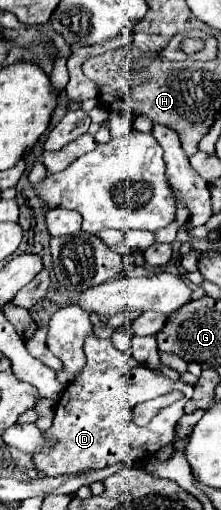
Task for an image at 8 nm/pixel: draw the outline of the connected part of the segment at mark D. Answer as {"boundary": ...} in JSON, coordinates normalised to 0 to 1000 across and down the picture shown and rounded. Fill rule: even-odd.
{"boundary":[[[421,653],[385,661],[376,676],[394,712],[321,755],[258,786],[240,833],[204,845],[213,873],[149,888],[158,920],[213,935],[348,931],[376,924],[439,924],[520,908],[647,904],[701,892],[729,876],[783,869],[783,841],[828,814],[837,790],[873,775],[873,759],[819,747],[783,747],[692,724],[620,712],[557,688],[538,688],[502,665],[448,665]],[[765,767],[819,767],[828,786],[783,790],[692,818],[692,829],[629,837],[593,822],[593,802],[638,790],[747,775]]]}

